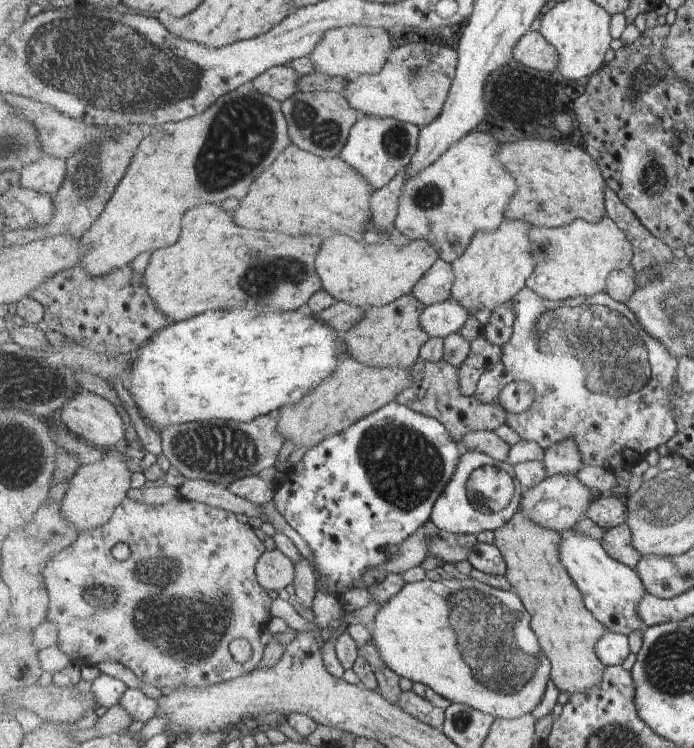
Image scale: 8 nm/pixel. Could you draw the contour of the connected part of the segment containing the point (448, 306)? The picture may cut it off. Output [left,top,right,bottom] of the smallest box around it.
[421,299,470,338]

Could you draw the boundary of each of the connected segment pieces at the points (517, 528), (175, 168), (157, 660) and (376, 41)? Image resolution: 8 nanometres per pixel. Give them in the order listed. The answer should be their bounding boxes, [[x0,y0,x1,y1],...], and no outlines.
[[494,511,607,695],[79,81,292,277],[45,496,272,689],[311,25,394,81]]

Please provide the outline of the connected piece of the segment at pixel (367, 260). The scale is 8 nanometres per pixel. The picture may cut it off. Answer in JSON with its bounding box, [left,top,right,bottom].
[313,235,439,309]

